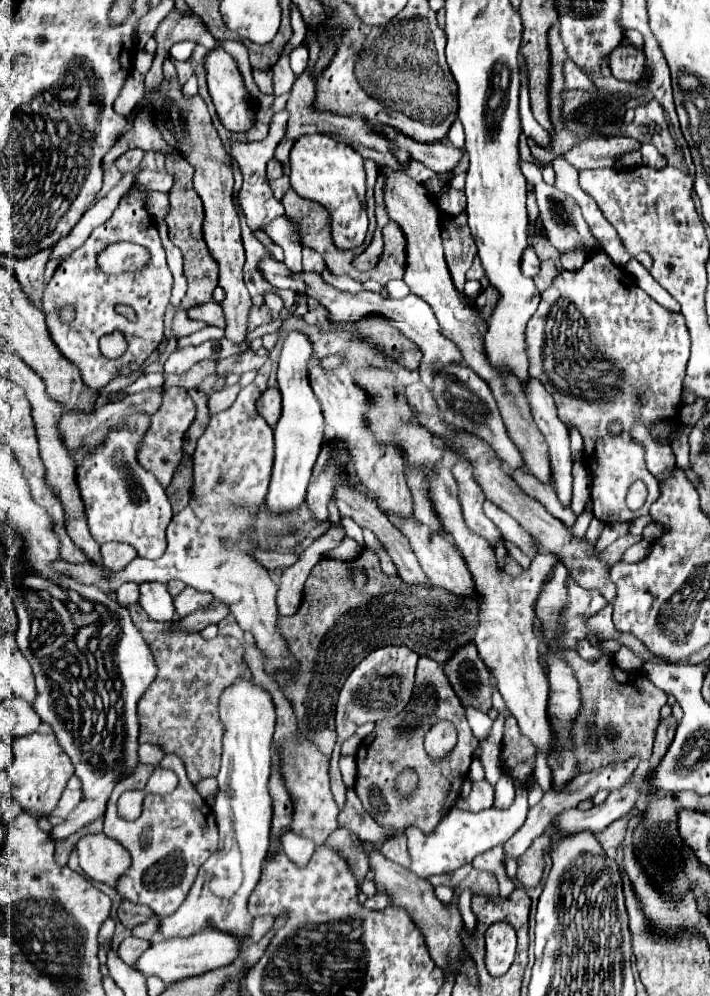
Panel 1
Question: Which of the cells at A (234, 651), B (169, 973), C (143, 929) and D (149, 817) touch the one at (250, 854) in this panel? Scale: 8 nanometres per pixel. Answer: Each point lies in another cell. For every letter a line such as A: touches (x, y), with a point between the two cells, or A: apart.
A: touches (221, 721)
B: touches (204, 928)
C: touches (158, 926)
D: touches (200, 866)

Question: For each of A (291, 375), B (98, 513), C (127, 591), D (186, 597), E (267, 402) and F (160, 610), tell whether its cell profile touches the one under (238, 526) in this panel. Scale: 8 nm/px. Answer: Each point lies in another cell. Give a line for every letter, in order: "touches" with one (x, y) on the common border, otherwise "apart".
A: touches (272, 464)
B: touches (165, 547)
C: touches (127, 582)
D: touches (201, 591)
E: touches (262, 414)
F: touches (153, 581)

